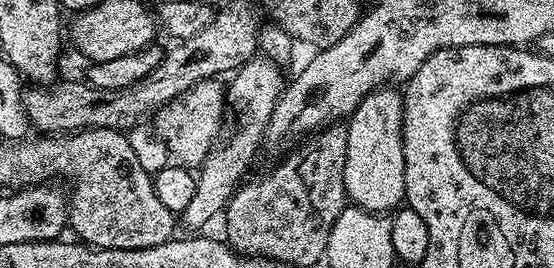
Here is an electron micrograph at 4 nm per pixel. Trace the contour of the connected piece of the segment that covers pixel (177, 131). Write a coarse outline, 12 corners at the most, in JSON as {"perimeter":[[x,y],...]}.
{"perimeter":[[204,81],[158,109],[157,133],[200,167],[227,121],[226,90]]}

